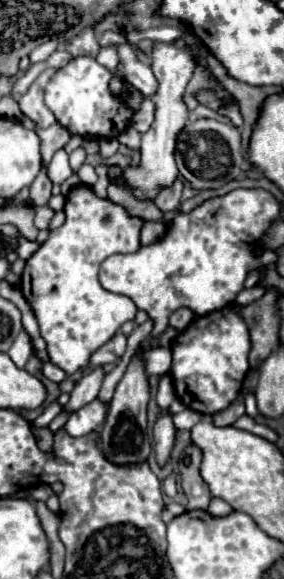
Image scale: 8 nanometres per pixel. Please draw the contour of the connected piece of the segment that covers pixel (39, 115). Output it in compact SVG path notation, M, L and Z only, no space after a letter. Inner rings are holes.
M46 68L30 86L30 90L18 100L20 110L24 116L28 116L36 128L48 128L50 124L56 122L54 114L48 110L48 106L44 104L44 88L48 84L48 80L54 76L54 68Z

